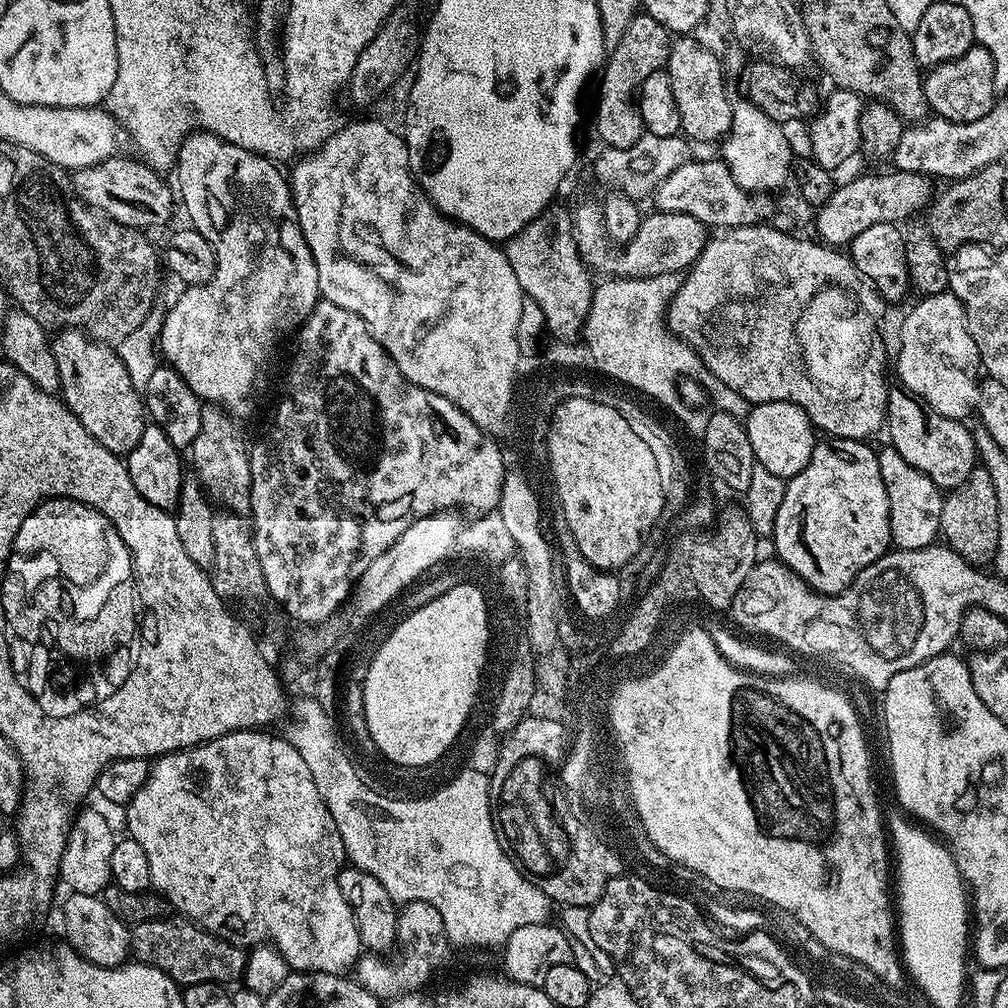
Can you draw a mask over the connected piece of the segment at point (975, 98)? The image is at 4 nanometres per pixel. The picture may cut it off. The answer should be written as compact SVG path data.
M974 46L966 50L962 58L954 58L950 62L942 62L936 68L927 69L924 93L929 109L939 119L950 122L978 122L978 118L986 118L986 114L990 114L990 110L998 102L995 64L990 50Z

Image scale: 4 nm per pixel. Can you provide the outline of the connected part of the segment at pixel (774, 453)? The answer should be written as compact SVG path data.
M766 402L755 404L749 409L748 415L744 419L744 425L747 430L747 437L750 440L750 446L754 449L757 463L768 469L770 473L789 480L809 465L810 458L813 457L813 451L818 443L817 436L814 436L816 428L806 412L796 403Z

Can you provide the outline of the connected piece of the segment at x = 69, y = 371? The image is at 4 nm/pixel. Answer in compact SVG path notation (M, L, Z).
M66 328L55 333L51 341L54 361L57 363L58 374L61 375L59 391L68 409L86 426L89 434L106 450L117 454L127 454L138 446L138 438L142 438L142 430L146 427L146 405L141 393L130 382L130 374L126 374L126 366L120 360L120 353L115 347L101 344L93 340L87 332L78 328Z

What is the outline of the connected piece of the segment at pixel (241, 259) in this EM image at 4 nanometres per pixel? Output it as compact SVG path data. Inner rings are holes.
M193 132L192 135L186 137L180 144L180 153L176 156L174 165L179 199L180 196L184 199L184 208L188 211L189 218L192 219L189 220L191 227L195 228L198 234L202 234L202 238L206 238L206 242L212 244L212 249L216 255L216 269L208 283L185 287L184 293L173 302L172 309L163 313L164 325L160 328L158 348L163 359L164 356L168 359L165 361L187 382L190 390L194 390L194 394L199 396L201 401L218 404L221 408L225 408L231 416L237 418L251 414L252 407L256 404L256 391L268 380L268 363L271 362L272 355L275 354L276 347L279 346L284 332L290 331L291 328L292 331L299 329L300 325L308 319L308 315L312 313L312 308L317 300L321 299L320 287L318 286L318 266L310 254L310 246L306 242L304 232L296 217L296 207L292 201L289 181L286 179L285 173L283 176L276 168L279 167L267 156L262 156L260 153L250 150L242 150L242 146L234 146L209 132Z

